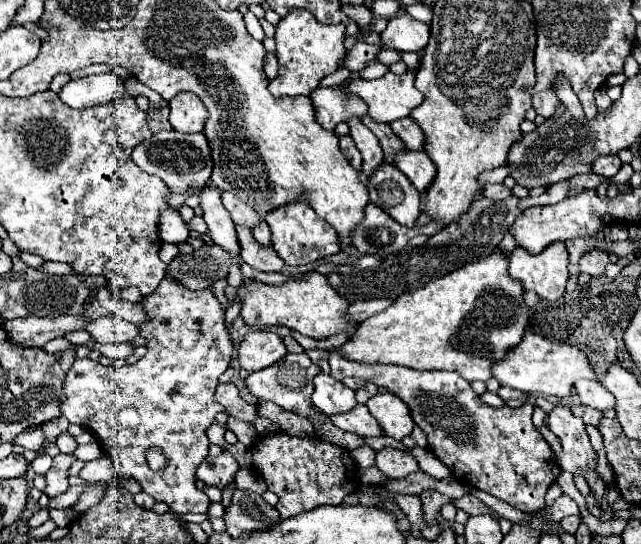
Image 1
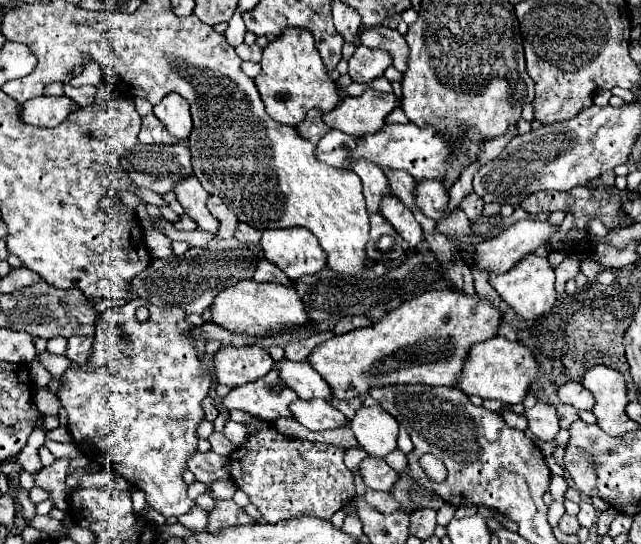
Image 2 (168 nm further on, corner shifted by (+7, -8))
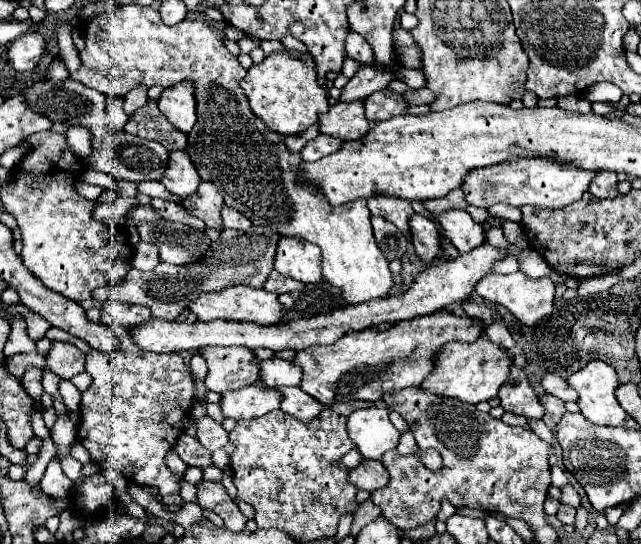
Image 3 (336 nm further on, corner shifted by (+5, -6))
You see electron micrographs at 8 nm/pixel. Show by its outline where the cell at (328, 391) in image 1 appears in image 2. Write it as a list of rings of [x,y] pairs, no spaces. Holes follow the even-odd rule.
[[[278,361],[276,367],[280,369],[280,377],[286,385],[290,385],[290,389],[294,389],[298,393],[300,399],[324,399],[330,401],[332,399],[332,387],[320,377],[320,373],[316,373],[316,369],[310,363],[294,363],[294,361]]]

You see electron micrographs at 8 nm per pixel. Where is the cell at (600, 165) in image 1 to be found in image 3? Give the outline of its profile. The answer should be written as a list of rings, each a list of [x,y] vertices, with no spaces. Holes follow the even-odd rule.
[[[600,171],[596,173],[596,177],[592,179],[590,183],[590,193],[596,195],[598,199],[614,199],[618,195],[618,189],[616,189],[616,173],[612,171]]]

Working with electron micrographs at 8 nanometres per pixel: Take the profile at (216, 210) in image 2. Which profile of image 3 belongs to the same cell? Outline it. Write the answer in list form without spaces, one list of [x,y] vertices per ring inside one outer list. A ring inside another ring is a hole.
[[[202,181],[196,189],[194,195],[186,197],[186,199],[178,199],[174,197],[174,201],[182,207],[188,209],[190,215],[194,215],[196,219],[204,221],[206,227],[222,227],[222,219],[220,219],[220,211],[222,211],[222,195],[218,193],[218,189],[214,187],[214,183],[210,181]]]

